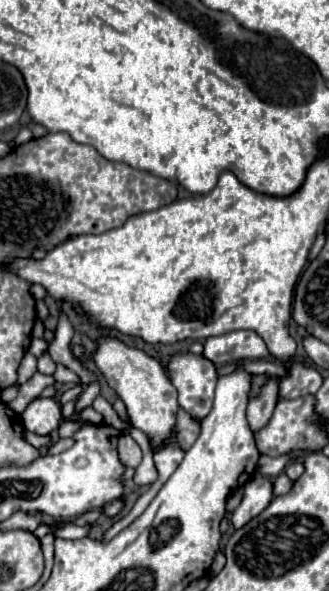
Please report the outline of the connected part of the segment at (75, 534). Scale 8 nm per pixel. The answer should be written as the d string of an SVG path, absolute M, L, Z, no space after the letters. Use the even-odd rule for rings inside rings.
M67 524L65 528L61 530L55 530L55 536L57 538L65 538L65 540L79 540L79 538L87 538L91 534L91 526L73 526L73 524Z

